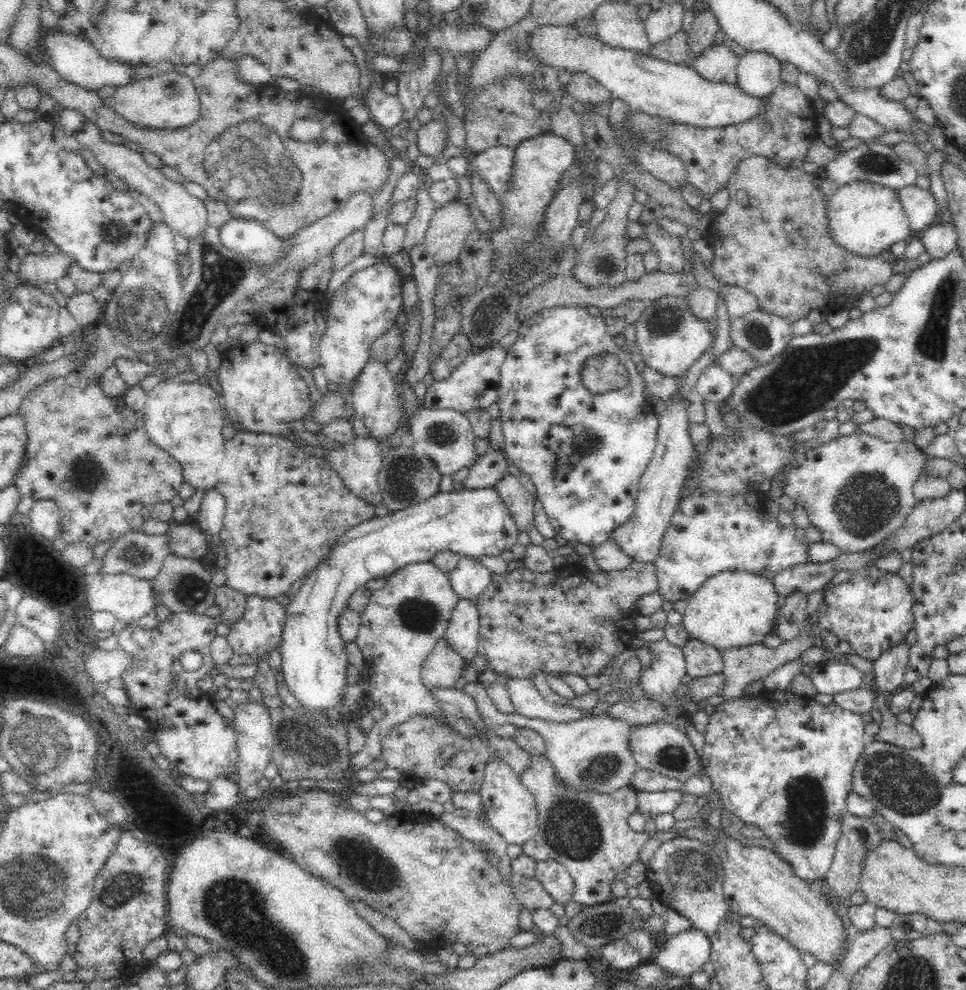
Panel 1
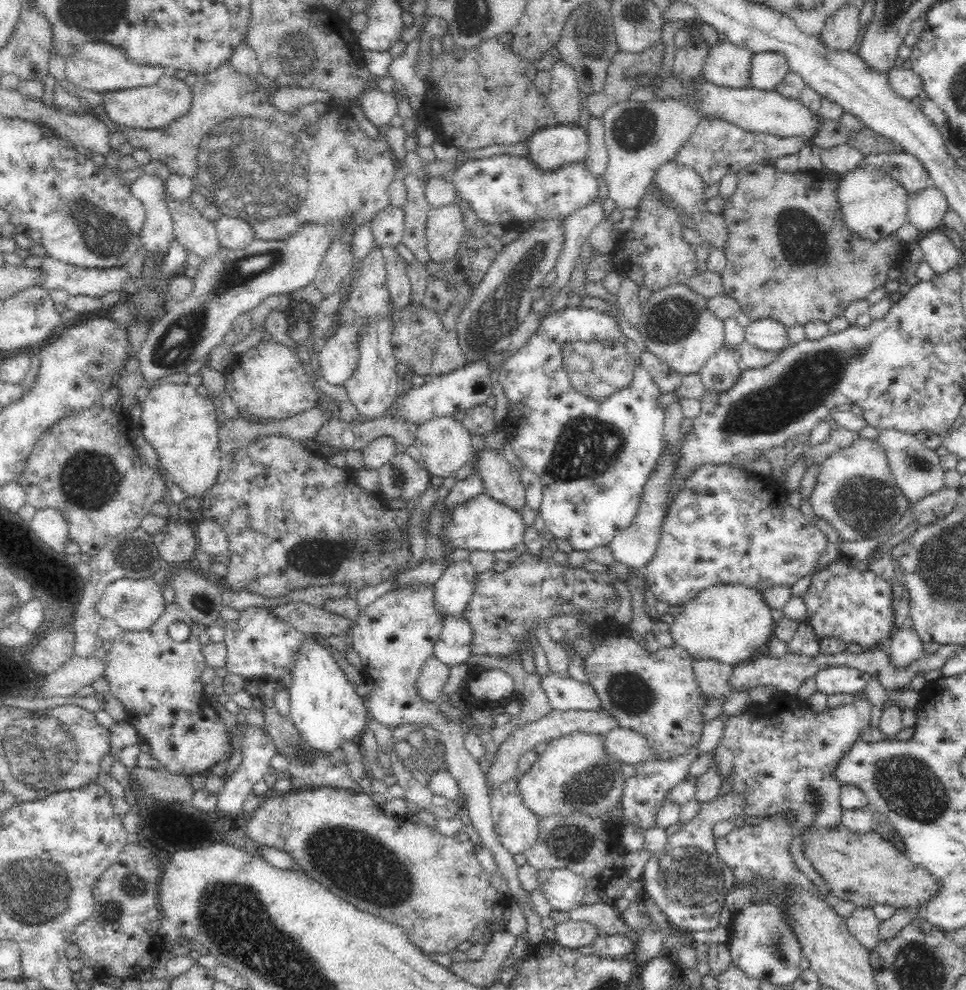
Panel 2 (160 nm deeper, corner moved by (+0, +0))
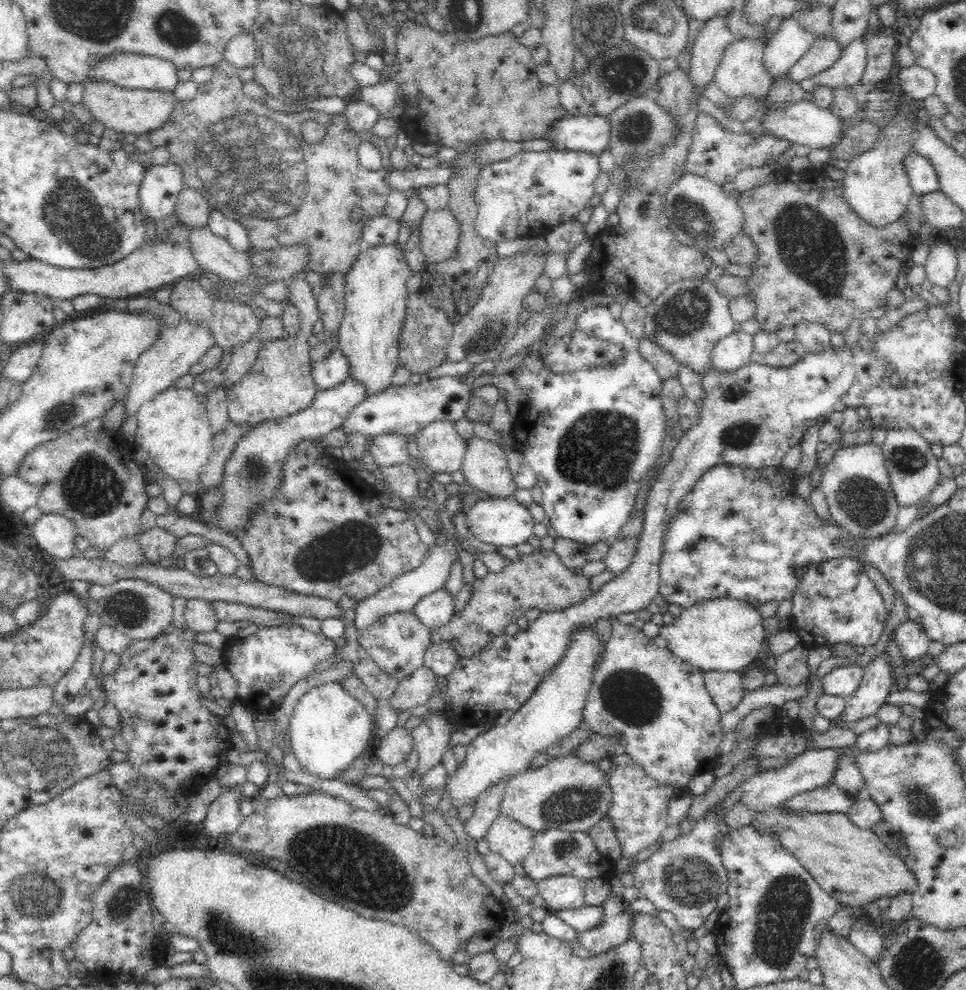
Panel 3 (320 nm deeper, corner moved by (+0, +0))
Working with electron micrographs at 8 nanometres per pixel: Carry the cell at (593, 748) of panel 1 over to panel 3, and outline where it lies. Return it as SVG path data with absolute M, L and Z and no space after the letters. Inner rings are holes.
M572 750L562 758L549 759L540 768L512 777L506 783L499 813L535 834L552 829L585 832L608 813L611 803L612 792L604 771L598 769L597 763L578 759Z

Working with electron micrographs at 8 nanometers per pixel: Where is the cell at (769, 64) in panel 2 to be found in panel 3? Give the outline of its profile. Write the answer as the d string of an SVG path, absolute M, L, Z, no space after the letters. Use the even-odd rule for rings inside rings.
M793 16L784 19L774 36L766 42L763 56L766 70L773 77L788 72L790 66L811 50L818 37L820 35L804 30Z

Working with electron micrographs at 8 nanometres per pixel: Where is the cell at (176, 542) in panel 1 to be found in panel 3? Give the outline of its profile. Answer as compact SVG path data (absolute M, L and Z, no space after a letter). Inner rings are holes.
M158 527L144 529L136 536L141 556L144 557L144 562L148 563L159 563L163 558L174 555L176 540L177 536Z

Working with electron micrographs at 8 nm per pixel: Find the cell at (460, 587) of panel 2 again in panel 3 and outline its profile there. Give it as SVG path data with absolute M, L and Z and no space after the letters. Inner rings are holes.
M444 587L420 598L416 602L416 606L412 608L412 613L420 623L430 630L444 626L452 615L456 614L452 607L452 596Z

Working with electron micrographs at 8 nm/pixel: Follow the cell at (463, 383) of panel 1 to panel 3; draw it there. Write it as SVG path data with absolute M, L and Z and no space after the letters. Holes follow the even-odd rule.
M452 376L441 378L423 378L419 384L406 381L401 386L390 386L381 392L368 395L362 402L352 408L352 412L344 418L338 426L348 437L352 434L363 434L368 439L373 439L379 434L396 433L407 438L420 432L427 424L434 421L456 421L465 416L468 400L474 393L473 386L461 382Z

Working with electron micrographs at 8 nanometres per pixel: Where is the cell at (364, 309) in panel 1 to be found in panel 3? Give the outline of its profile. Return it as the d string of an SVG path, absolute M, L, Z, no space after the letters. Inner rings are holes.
M338 349L311 364L311 376L317 390L332 389L349 376L349 362Z

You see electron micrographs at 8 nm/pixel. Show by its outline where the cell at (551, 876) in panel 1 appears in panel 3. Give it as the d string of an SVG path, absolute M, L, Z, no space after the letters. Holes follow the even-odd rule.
M570 875L544 878L537 884L539 895L544 898L544 907L551 912L584 905L584 886L585 879Z

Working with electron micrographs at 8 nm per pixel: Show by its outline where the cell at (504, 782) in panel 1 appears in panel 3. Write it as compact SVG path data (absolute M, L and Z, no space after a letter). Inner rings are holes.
M498 816L486 836L492 854L498 854L511 866L516 866L533 850L535 833L518 822Z

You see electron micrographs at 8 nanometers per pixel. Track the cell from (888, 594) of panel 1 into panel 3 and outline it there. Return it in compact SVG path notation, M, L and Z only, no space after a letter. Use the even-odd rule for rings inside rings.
M835 558L808 566L789 599L792 602L789 617L792 628L800 637L812 636L820 646L840 643L872 646L880 638L889 618L876 586L862 564L852 558Z

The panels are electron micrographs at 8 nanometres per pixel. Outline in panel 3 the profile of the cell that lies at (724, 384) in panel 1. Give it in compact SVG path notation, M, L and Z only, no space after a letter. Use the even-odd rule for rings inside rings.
M732 332L714 346L711 366L718 371L733 372L752 362L753 352L752 335Z

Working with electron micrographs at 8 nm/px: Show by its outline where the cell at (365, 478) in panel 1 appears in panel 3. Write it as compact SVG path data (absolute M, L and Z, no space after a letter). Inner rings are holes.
M379 434L371 439L369 454L379 466L411 463L407 442L408 438L401 434Z

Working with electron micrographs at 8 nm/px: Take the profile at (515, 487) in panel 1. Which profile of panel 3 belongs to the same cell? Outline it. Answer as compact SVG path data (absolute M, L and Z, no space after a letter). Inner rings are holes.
M476 435L467 441L465 456L461 464L465 480L470 486L488 492L491 497L512 496L517 487L512 479L510 467L501 446L494 442L486 441Z

